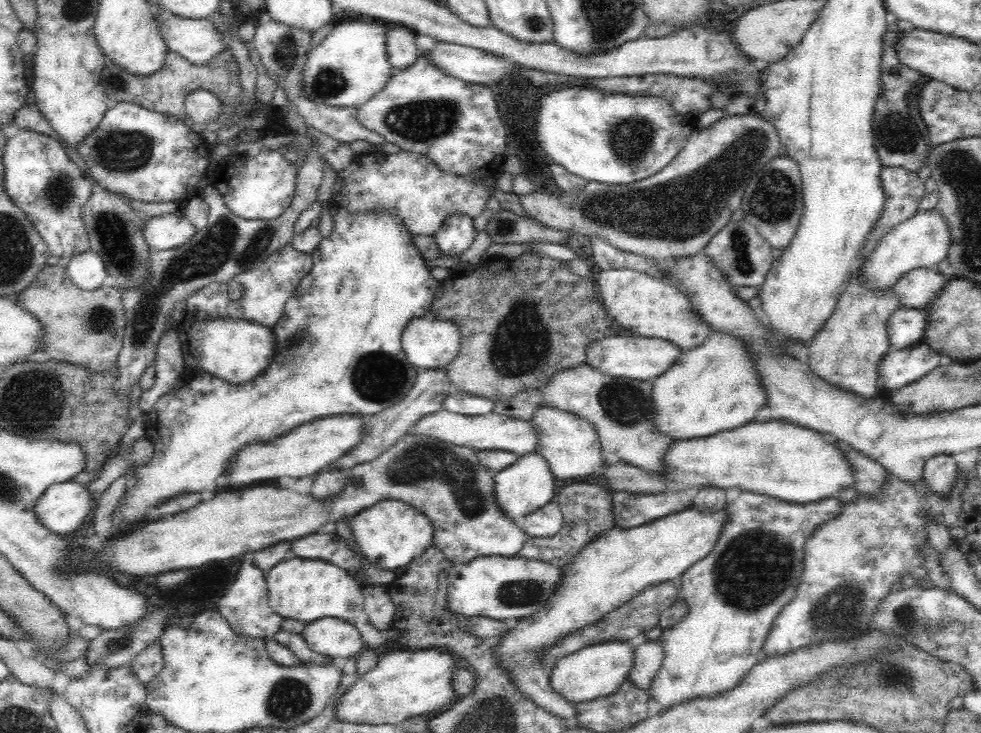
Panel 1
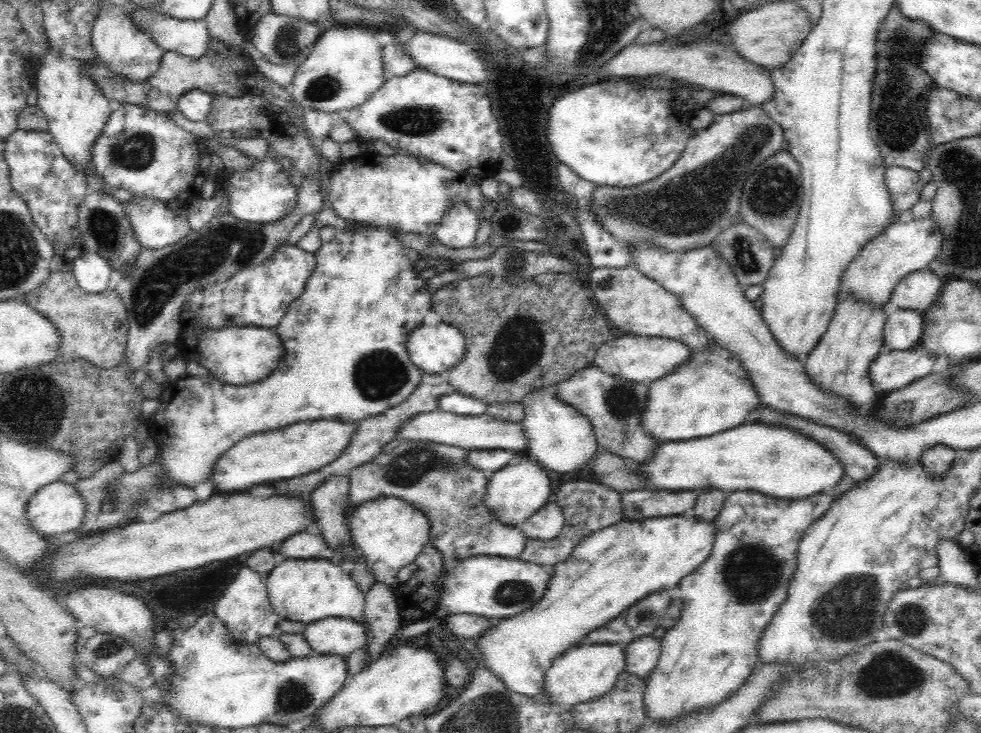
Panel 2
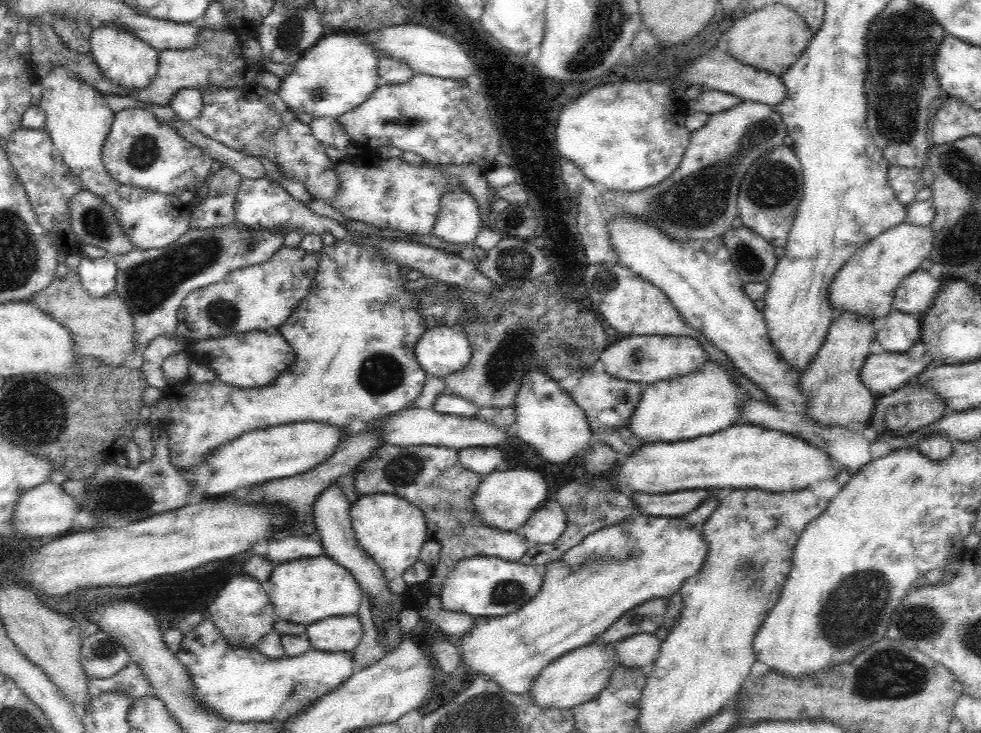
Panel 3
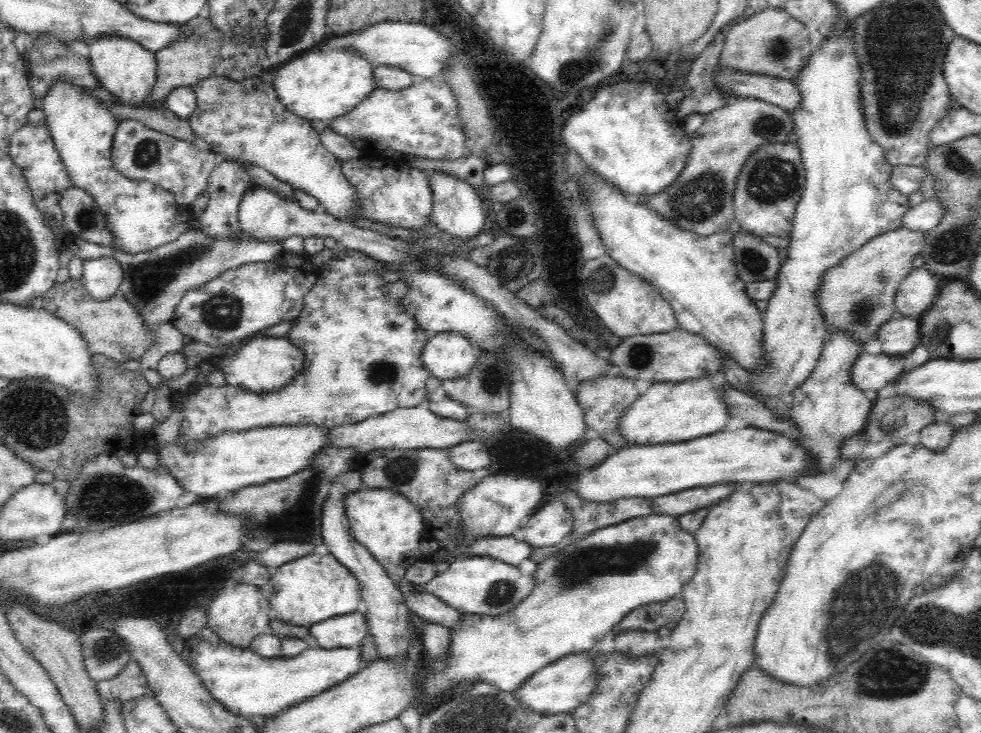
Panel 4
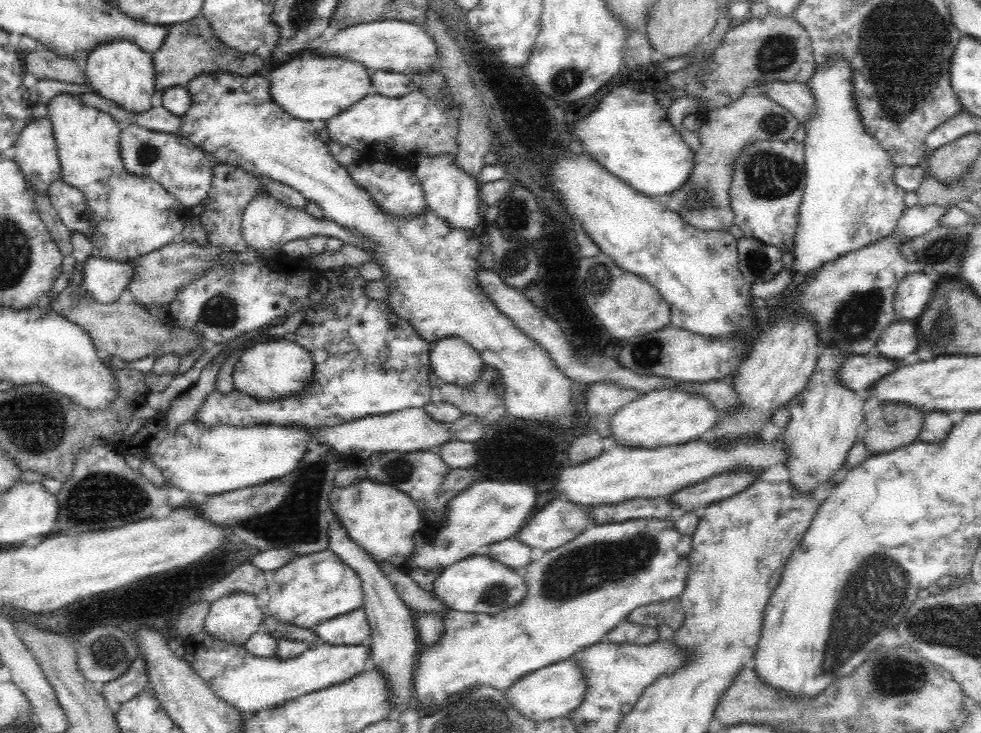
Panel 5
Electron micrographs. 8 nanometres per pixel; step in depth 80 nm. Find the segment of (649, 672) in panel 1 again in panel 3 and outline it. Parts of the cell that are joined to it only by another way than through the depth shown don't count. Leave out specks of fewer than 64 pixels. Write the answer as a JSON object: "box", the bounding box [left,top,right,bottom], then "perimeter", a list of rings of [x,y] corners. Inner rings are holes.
{"box":[615,633,661,668],"perimeter":[[[640,633],[628,636],[615,644],[617,662],[628,668],[650,668],[661,640],[654,633]]]}

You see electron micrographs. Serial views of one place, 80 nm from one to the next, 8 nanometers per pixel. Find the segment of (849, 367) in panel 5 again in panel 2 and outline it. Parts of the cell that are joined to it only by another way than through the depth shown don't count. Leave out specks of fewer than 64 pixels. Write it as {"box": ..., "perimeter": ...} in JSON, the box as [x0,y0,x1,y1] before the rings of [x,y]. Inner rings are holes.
{"box":[868,348,935,393],"perimeter":[[[917,348],[908,351],[881,350],[868,367],[872,388],[878,393],[892,392],[908,386],[935,371],[934,358]]]}

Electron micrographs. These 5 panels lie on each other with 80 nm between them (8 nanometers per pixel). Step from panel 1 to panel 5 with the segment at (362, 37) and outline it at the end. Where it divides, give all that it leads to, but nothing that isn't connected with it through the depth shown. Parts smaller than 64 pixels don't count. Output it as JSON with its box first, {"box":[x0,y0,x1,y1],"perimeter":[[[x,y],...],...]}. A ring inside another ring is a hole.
{"box":[267,55,371,124],"perimeter":[[[316,55],[306,59],[286,60],[277,69],[270,69],[267,79],[270,83],[270,96],[276,105],[292,118],[314,124],[322,124],[344,110],[348,110],[355,102],[366,98],[371,85],[370,73],[362,63],[338,57],[316,57]]]}

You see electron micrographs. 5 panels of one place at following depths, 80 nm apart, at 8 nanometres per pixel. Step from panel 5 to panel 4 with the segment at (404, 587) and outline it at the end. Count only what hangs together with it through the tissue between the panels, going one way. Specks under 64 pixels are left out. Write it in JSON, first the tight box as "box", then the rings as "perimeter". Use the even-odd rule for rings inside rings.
{"box":[395,578,461,626],"perimeter":[[[400,578],[395,583],[404,597],[404,602],[410,611],[415,612],[425,621],[435,622],[442,626],[454,626],[461,612],[445,605],[437,596],[425,590],[417,590],[409,580]]]}

